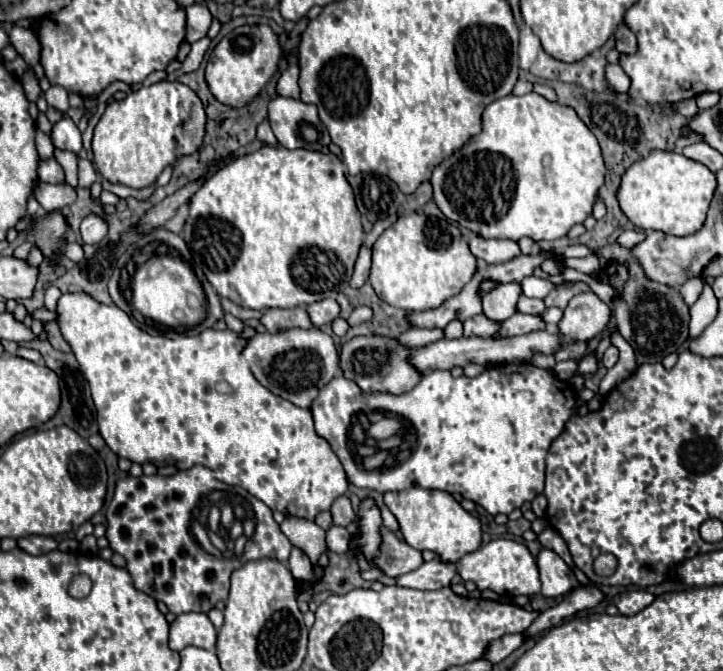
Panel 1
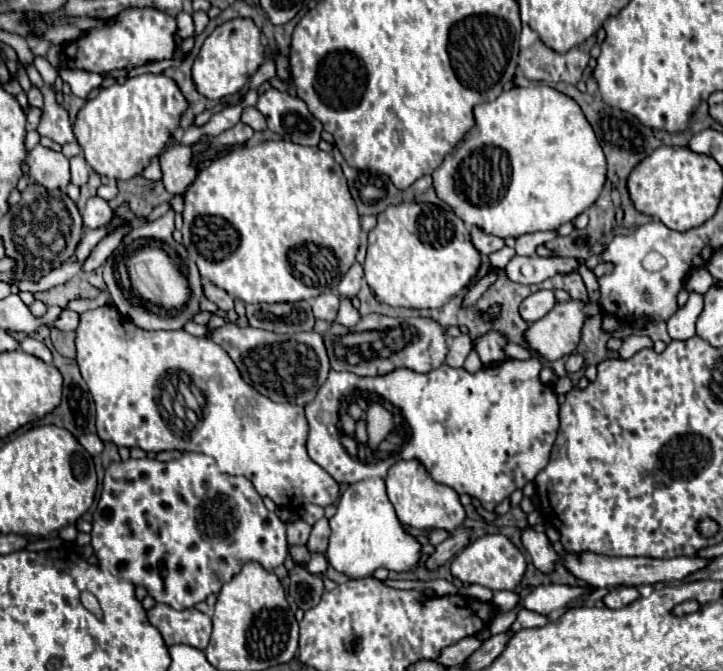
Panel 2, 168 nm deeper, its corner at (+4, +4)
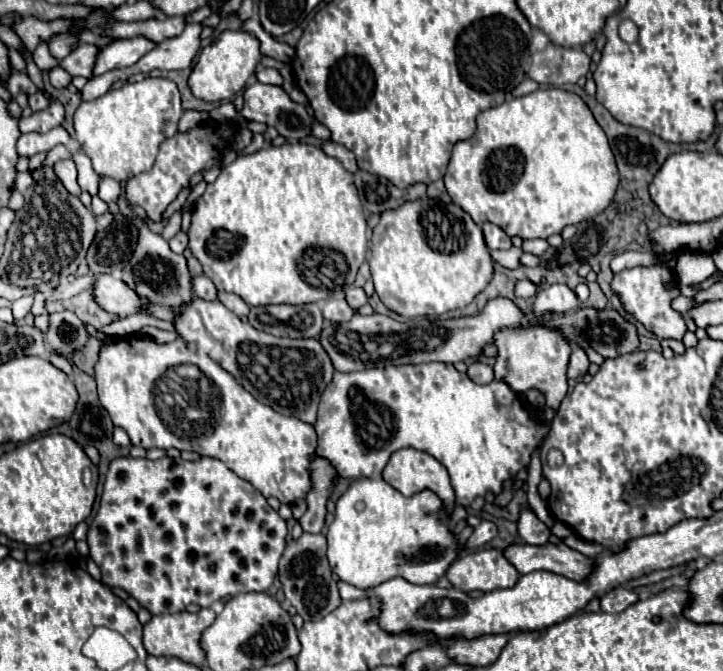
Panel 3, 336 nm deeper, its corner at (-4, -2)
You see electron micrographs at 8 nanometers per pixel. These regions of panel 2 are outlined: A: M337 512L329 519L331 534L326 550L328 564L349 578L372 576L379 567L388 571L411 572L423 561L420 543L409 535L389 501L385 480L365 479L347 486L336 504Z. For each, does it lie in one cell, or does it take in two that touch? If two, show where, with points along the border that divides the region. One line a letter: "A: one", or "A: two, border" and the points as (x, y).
A: one

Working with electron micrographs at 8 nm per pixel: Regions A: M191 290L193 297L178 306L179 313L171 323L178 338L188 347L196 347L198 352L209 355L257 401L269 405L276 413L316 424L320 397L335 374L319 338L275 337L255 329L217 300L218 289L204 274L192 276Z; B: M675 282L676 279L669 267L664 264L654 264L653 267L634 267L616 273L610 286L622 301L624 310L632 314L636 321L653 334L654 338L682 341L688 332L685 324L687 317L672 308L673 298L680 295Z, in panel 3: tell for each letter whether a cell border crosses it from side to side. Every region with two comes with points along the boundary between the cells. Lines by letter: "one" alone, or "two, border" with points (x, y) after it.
A: two, border (193, 294), (205, 300), (216, 300)
B: one

